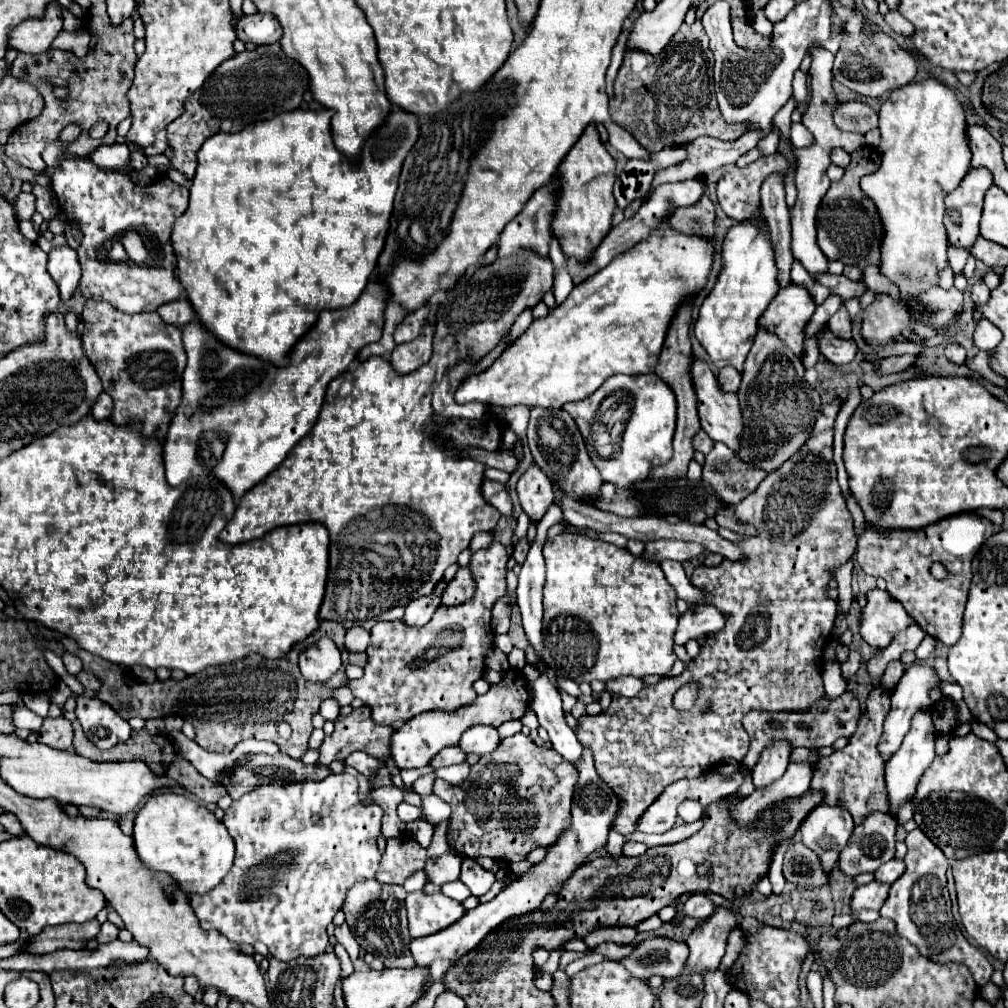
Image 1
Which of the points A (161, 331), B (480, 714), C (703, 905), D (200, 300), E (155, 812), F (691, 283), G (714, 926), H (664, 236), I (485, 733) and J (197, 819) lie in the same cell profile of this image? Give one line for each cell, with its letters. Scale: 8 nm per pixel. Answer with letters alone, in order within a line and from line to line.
A
B
C
D
E J
F H
G
I

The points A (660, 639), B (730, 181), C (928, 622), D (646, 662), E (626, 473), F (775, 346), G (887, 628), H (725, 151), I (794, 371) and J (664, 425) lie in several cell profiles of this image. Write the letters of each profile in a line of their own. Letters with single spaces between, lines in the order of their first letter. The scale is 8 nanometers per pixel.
A D
B
C
E J
F I
G
H

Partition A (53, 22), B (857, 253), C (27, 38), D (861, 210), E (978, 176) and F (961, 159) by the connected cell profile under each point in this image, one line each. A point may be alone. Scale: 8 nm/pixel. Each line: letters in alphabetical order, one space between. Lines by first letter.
A C
B D
E
F

